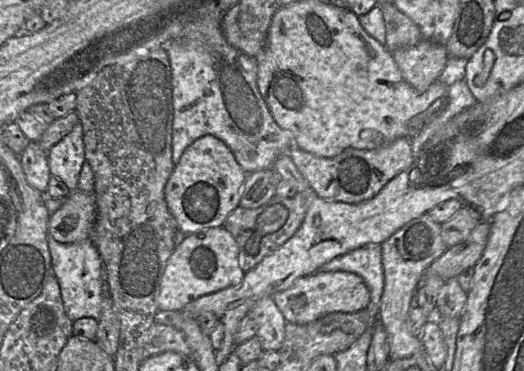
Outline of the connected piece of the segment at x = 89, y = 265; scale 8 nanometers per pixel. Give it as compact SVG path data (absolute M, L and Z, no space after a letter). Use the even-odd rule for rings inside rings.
M48 234L48 246L52 273L60 285L64 309L68 317L72 322L84 317L92 317L99 321L106 294L106 282L103 262L92 239L63 244Z

